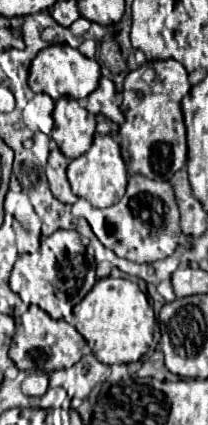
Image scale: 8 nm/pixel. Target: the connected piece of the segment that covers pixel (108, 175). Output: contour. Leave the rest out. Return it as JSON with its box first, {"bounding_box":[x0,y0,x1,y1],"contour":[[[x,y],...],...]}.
{"bounding_box":[68,134,128,208],"contour":[[[96,134],[92,148],[68,164],[68,180],[72,192],[80,198],[86,198],[92,206],[108,208],[110,204],[116,204],[124,196],[128,184],[128,170],[120,154],[120,144],[108,134]]]}

